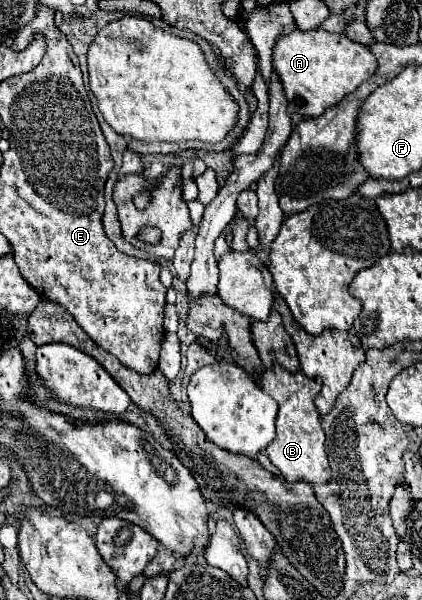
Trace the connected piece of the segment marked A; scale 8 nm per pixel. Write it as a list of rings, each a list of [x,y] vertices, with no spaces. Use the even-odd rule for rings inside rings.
[[[322,28],[308,32],[292,30],[288,36],[280,36],[274,46],[272,64],[284,84],[284,92],[292,108],[290,112],[300,114],[302,118],[324,114],[326,108],[336,106],[346,94],[352,94],[378,68],[368,46],[354,42],[344,34],[330,34]]]

